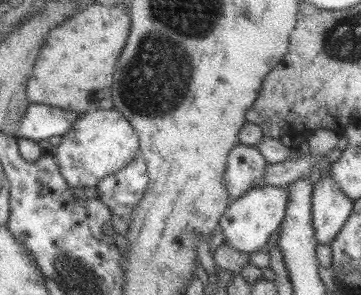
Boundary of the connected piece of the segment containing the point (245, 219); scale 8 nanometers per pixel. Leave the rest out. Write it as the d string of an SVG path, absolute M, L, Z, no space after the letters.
M263 186L251 188L242 196L230 201L218 222L225 237L223 243L249 254L256 250L259 251L259 248L265 246L269 236L279 228L287 200L287 192L284 187Z

